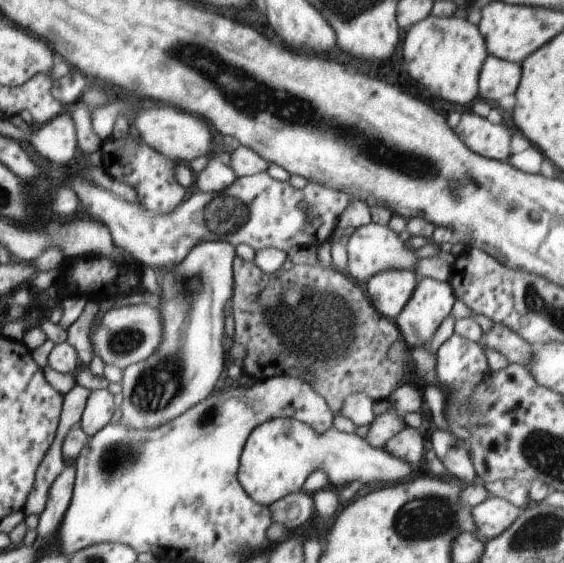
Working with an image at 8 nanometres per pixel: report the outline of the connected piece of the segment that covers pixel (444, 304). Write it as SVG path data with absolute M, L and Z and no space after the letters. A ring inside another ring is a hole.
M431 277L419 278L411 301L396 318L410 350L416 349L412 345L422 345L432 337L438 325L452 311L452 305L454 295L450 285Z

